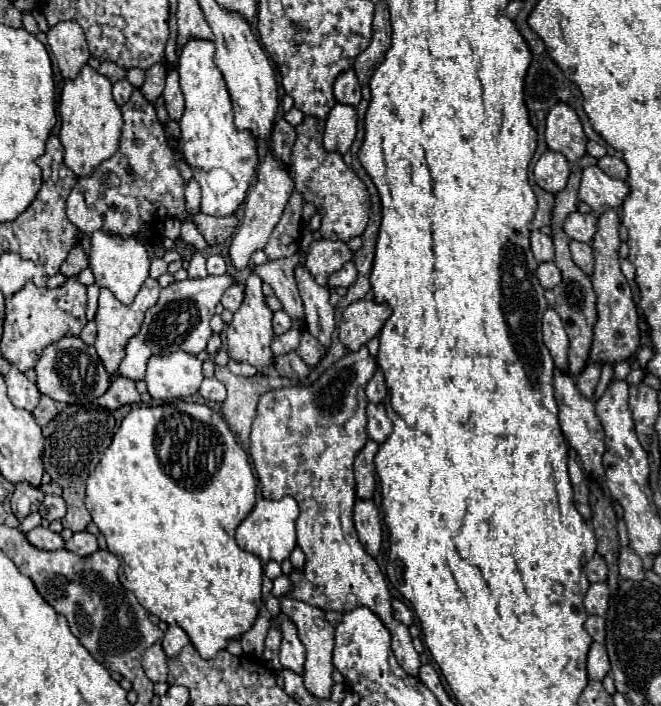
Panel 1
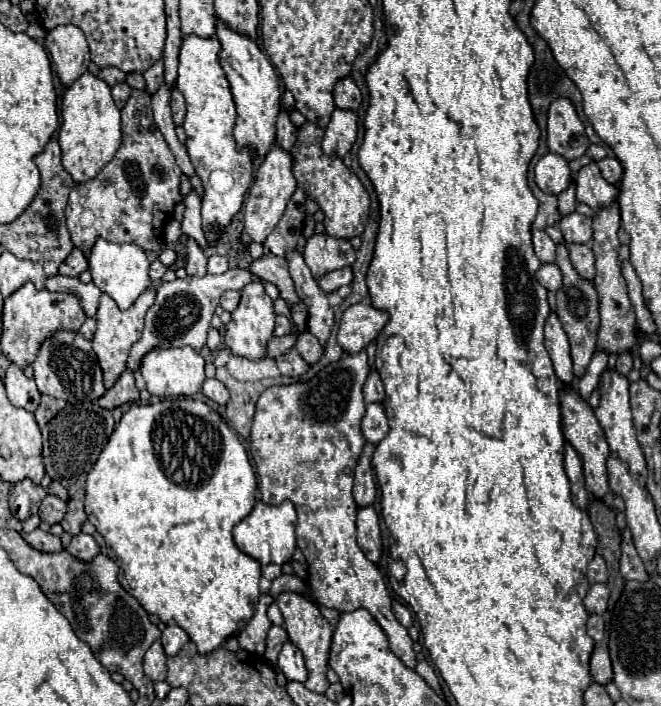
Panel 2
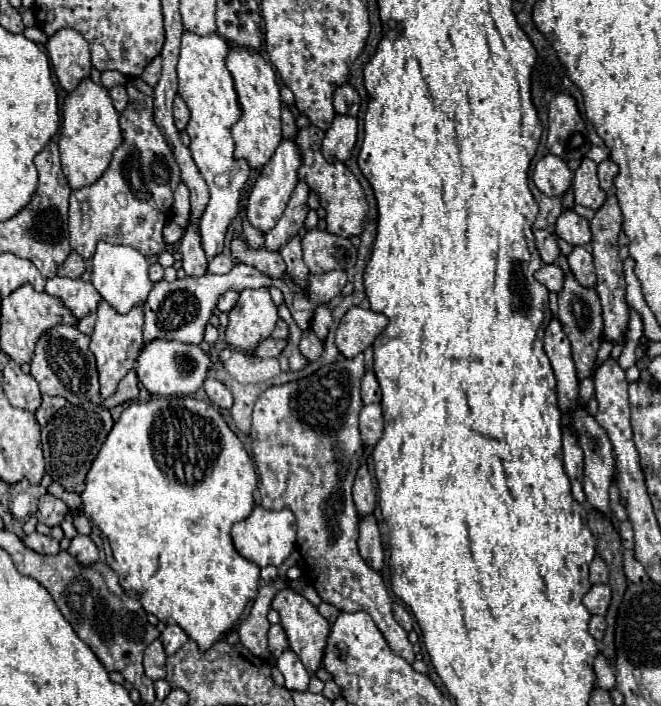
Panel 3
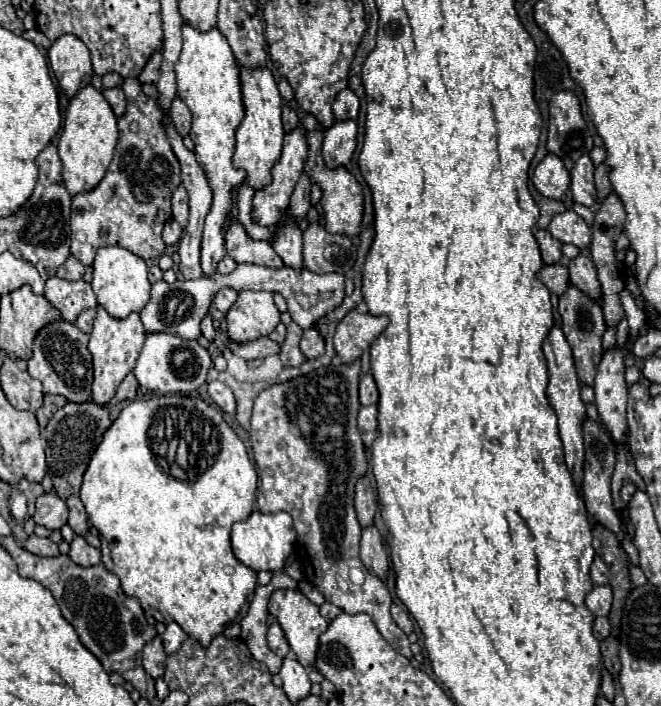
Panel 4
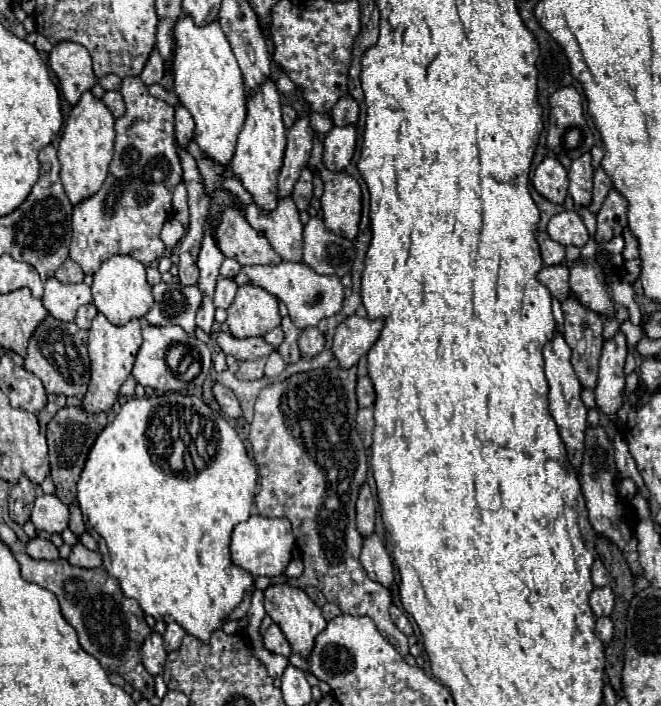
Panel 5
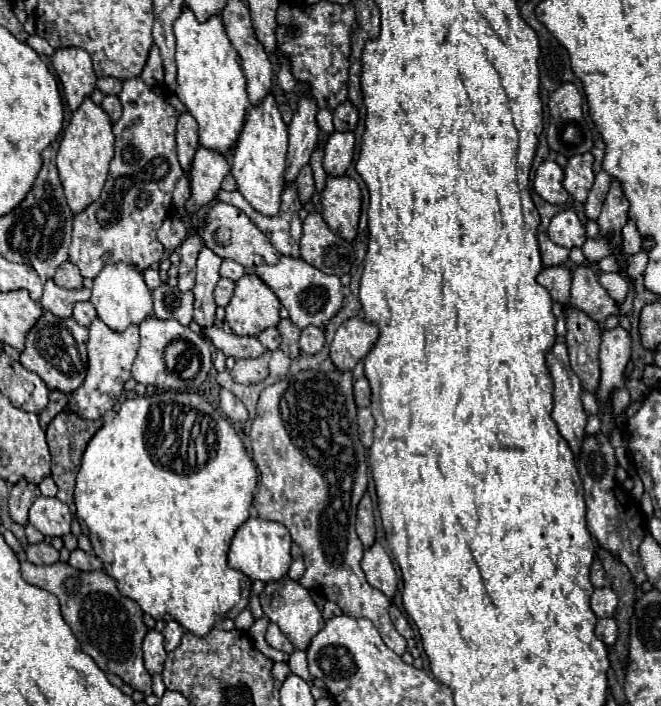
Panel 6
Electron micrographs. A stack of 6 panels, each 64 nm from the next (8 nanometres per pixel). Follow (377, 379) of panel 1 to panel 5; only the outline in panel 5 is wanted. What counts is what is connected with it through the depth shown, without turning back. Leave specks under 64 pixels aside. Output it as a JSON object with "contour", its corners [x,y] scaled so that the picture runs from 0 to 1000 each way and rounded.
{"contour":[[[557,533],[542,535],[539,561],[542,561],[542,575],[545,575],[545,578],[566,572],[566,547],[563,547],[563,541],[560,541]]]}

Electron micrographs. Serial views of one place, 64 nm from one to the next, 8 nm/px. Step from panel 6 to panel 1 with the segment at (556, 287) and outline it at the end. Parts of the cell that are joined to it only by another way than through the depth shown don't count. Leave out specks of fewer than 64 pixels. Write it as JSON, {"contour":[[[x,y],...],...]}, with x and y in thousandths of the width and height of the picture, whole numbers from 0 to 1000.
{"contour":[[[823,371],[823,374],[817,374],[814,382],[811,382],[811,391],[814,391],[817,402],[820,402],[826,411],[835,411],[835,408],[844,405],[847,397],[850,397],[847,382],[841,380],[838,371]]]}

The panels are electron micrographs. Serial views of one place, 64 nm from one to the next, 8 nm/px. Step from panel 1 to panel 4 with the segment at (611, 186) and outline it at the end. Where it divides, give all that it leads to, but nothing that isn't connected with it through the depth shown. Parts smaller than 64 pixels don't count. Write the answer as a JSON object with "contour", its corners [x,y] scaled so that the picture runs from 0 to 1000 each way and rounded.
{"contour":[[[890,218],[877,221],[877,227],[871,227],[868,238],[862,241],[862,252],[865,252],[865,278],[868,286],[884,289],[890,295],[902,292],[902,266],[899,266],[899,232],[893,227]]]}

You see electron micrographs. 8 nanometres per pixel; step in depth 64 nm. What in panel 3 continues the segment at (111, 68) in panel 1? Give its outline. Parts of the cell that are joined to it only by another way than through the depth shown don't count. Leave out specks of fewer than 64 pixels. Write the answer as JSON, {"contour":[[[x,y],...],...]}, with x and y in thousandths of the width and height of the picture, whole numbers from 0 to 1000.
{"contour":[[[166,99],[166,102],[157,102],[154,105],[154,122],[157,125],[172,125],[172,122],[179,122],[179,119],[191,119],[194,116],[194,110],[191,108],[185,108],[182,102],[175,102],[175,99]]]}

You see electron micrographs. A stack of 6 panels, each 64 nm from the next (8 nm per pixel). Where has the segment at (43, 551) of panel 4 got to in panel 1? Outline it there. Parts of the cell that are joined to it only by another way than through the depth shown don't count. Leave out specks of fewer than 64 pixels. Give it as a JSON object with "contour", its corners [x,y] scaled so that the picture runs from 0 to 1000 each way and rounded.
{"contour":[[[64,745],[45,751],[39,756],[39,762],[48,773],[54,773],[61,779],[91,779],[91,776],[97,776],[97,765],[91,762],[91,756],[82,756],[79,751],[64,748]]]}

